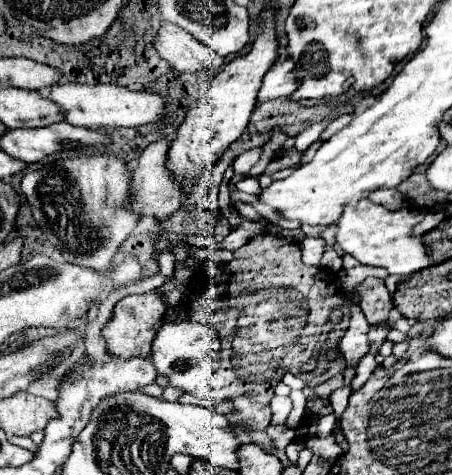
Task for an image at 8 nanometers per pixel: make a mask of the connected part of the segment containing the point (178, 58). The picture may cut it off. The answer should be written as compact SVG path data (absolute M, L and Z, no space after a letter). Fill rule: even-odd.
M164 22L154 38L154 50L166 60L176 72L196 72L196 70L220 70L224 58L212 48L196 40L192 34L176 24Z

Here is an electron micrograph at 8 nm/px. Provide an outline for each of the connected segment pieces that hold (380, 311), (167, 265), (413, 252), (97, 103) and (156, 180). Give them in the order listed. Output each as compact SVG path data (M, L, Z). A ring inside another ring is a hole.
M366 278L364 282L360 282L354 290L358 304L368 320L370 326L382 324L386 320L392 318L392 302L390 302L390 294L384 286L384 280L378 278Z
M162 252L158 256L158 266L160 266L160 274L166 276L166 280L170 282L174 278L174 256L172 256L172 252Z
M360 200L356 206L346 206L342 216L336 222L336 244L352 254L360 264L366 266L382 266L390 274L398 276L410 276L426 266L432 264L424 250L424 242L418 238L412 238L412 226L422 222L424 210L414 208L400 208L396 212L386 210L380 204L374 204L370 200Z
M58 82L52 84L48 92L44 92L46 98L54 100L58 104L64 122L74 124L74 126L84 126L84 128L100 128L100 126L110 126L110 128L120 128L120 126L142 126L156 122L162 116L164 110L164 100L162 96L146 90L132 92L124 86L116 84L72 84L72 82Z
M162 138L154 144L150 144L148 148L144 148L144 152L138 158L138 166L134 168L134 174L132 174L130 200L124 204L126 208L130 208L130 210L134 210L142 216L152 214L158 220L168 218L174 210L180 208L180 204L184 200L184 184L180 184L166 166L168 150L170 150L170 140L166 140L166 138Z

